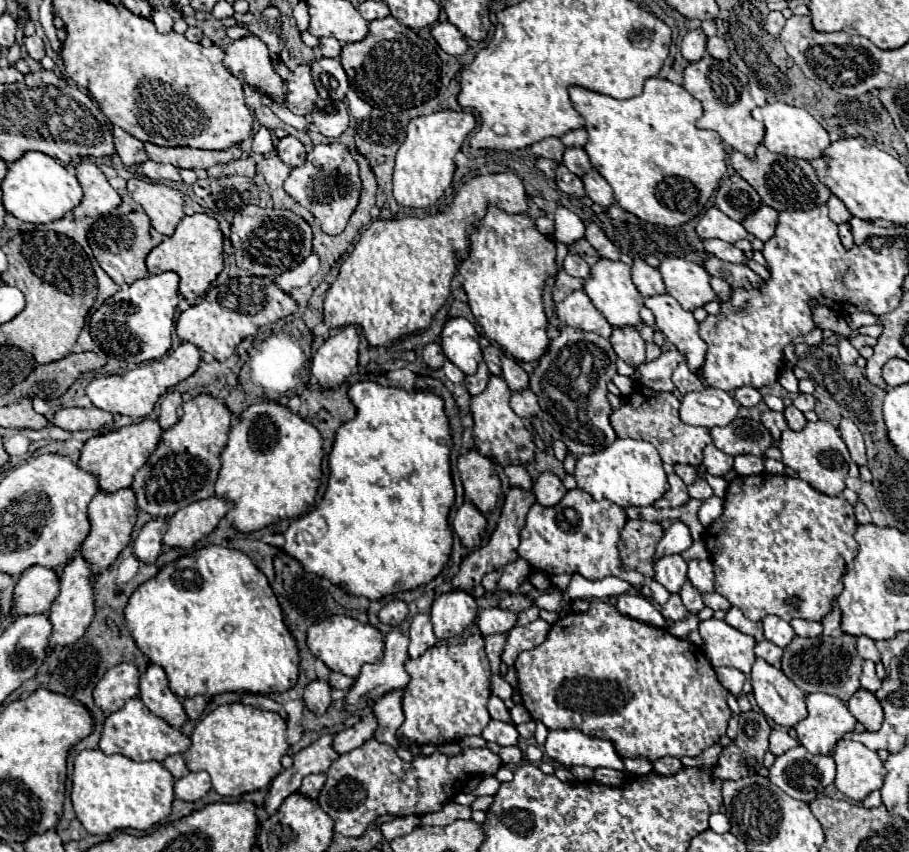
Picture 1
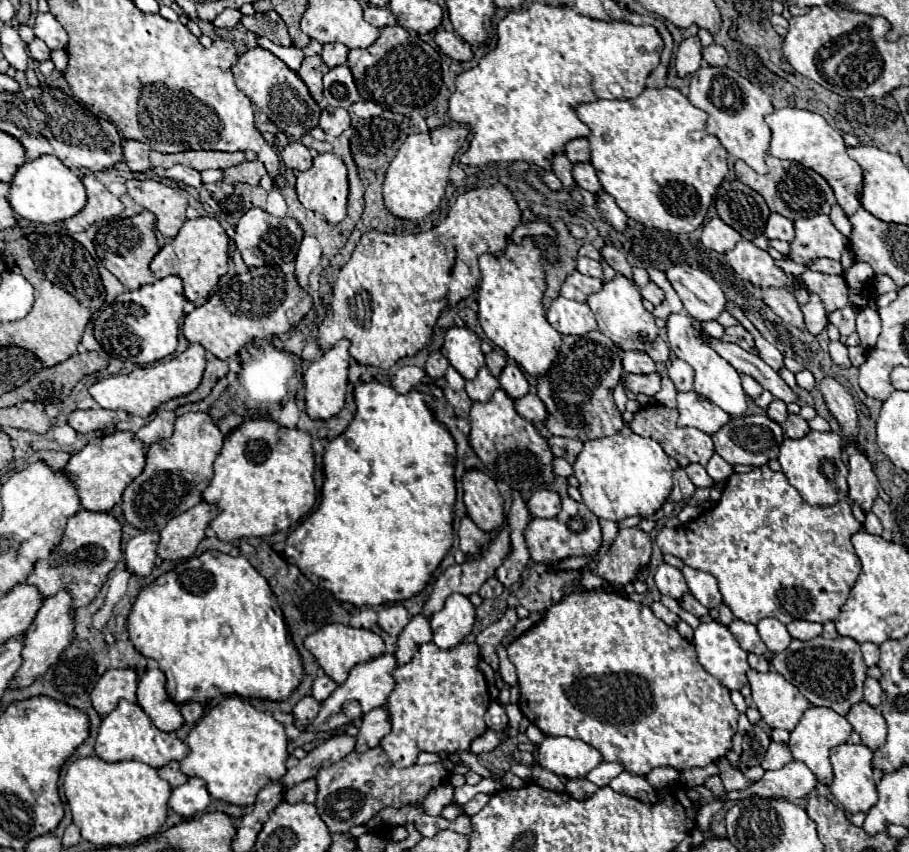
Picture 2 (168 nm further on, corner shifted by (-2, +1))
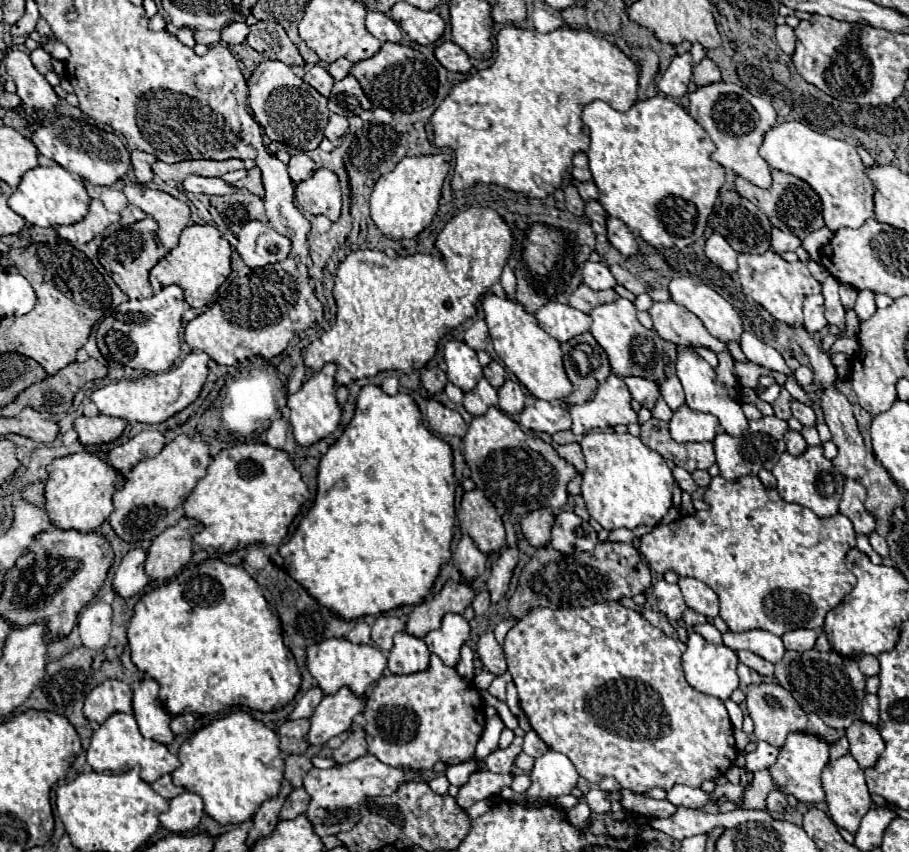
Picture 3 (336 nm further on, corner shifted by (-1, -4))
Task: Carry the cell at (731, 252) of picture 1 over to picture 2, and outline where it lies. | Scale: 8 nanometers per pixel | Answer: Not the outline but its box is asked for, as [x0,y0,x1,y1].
[724,239,796,289]

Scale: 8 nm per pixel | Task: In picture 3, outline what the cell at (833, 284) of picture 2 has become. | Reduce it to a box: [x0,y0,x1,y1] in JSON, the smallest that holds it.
[843,310,859,338]

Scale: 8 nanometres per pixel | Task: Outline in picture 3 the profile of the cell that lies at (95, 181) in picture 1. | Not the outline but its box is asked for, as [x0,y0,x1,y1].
[55,200,119,248]

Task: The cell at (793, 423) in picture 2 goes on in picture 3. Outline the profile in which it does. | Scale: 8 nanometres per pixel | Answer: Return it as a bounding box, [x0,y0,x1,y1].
[785,430,807,456]

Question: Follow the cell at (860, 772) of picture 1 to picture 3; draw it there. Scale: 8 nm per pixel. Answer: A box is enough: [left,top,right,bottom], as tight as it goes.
[821,754,873,834]

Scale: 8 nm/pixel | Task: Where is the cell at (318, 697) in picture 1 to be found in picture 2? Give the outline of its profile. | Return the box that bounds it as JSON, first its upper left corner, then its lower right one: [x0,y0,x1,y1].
[292,695,322,729]

